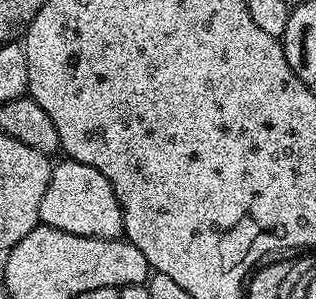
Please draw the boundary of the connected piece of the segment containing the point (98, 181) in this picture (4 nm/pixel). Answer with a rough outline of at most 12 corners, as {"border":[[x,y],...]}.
{"border":[[52,167],[40,221],[87,238],[118,238],[118,196],[98,168]]}

